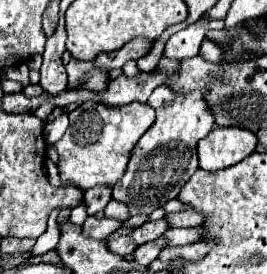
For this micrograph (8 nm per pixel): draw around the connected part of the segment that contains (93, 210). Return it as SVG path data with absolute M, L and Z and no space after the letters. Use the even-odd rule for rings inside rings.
M97 186L97 188L91 188L91 190L85 190L87 214L95 216L97 212L105 210L109 200L111 200L111 188L109 186Z

